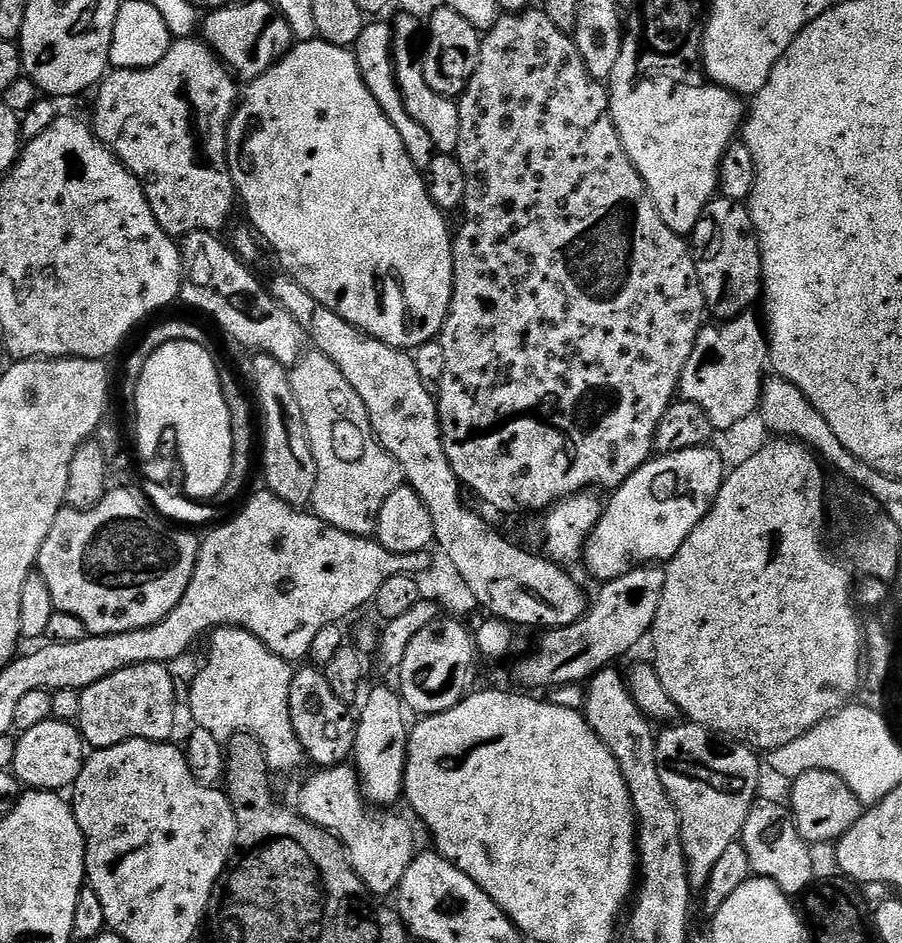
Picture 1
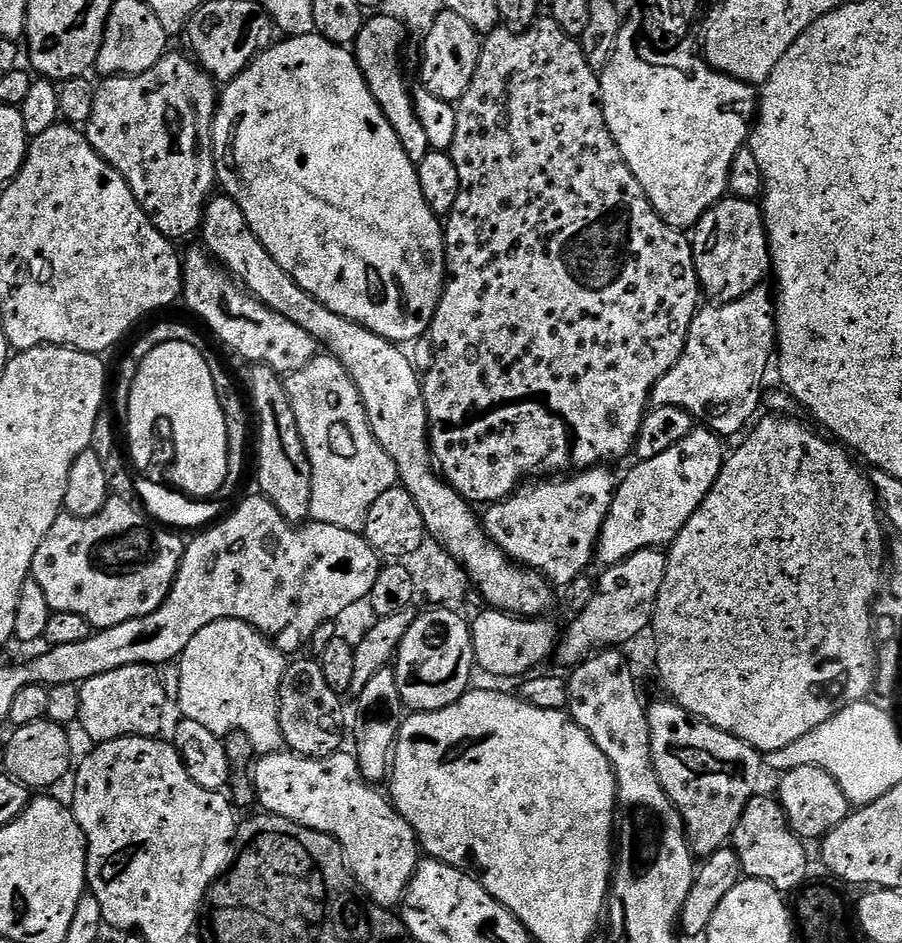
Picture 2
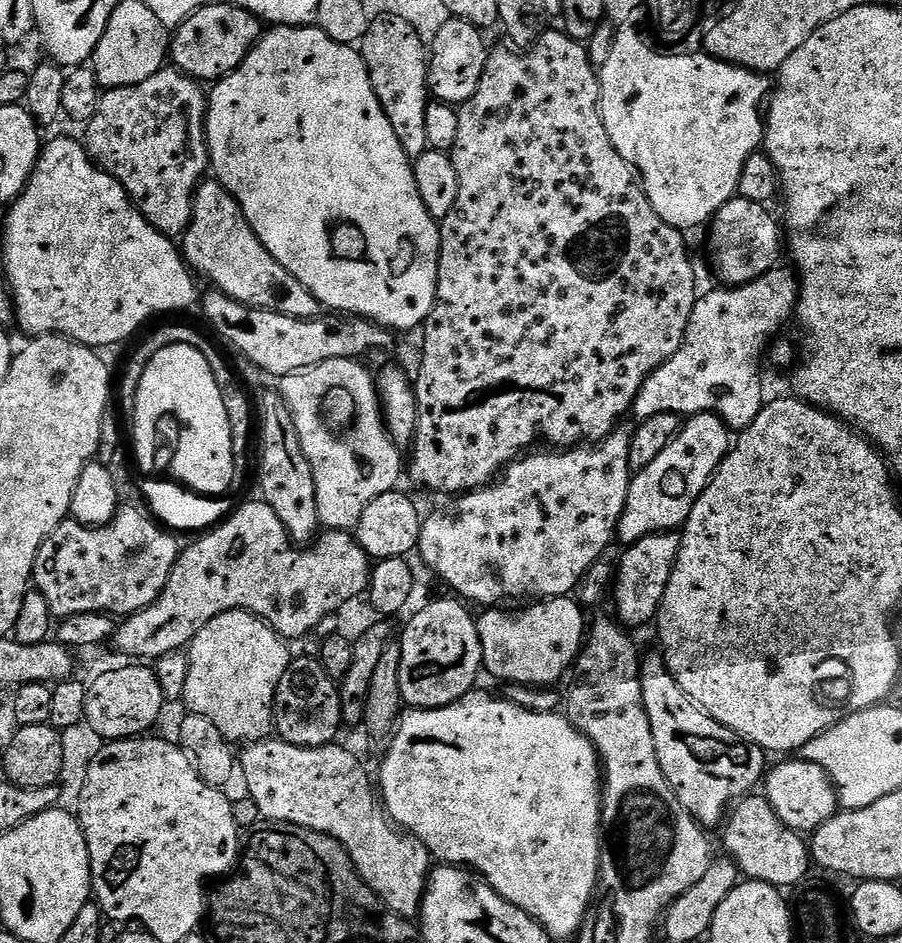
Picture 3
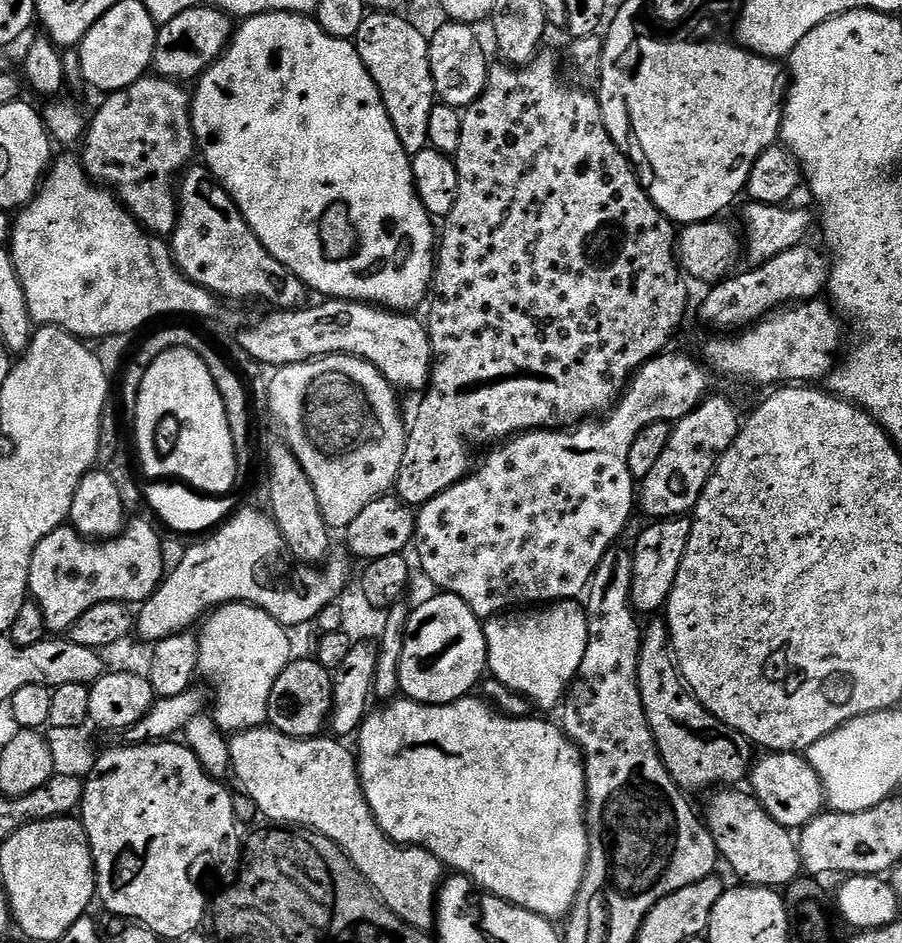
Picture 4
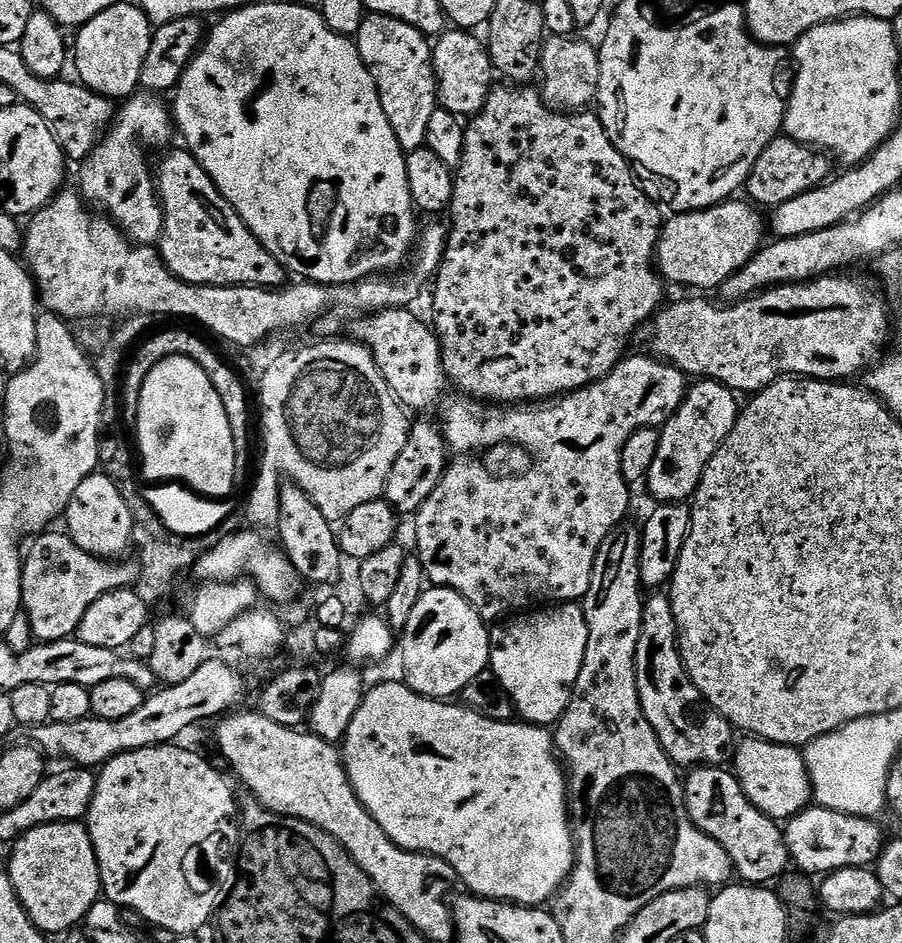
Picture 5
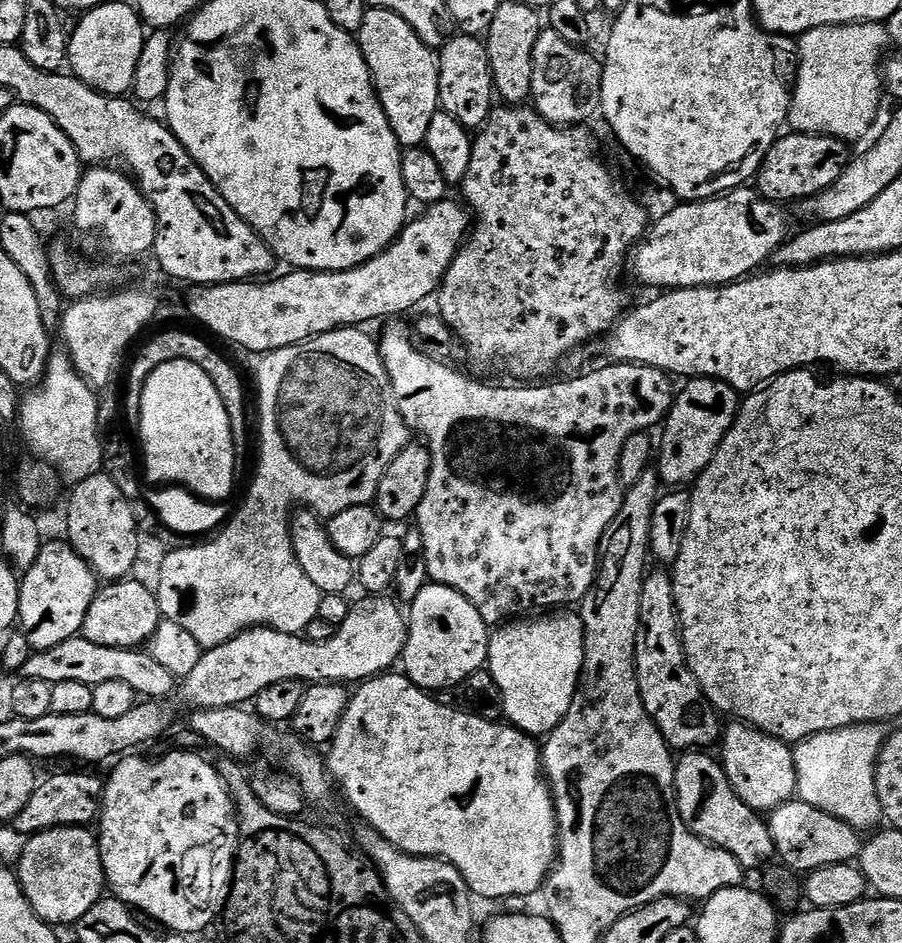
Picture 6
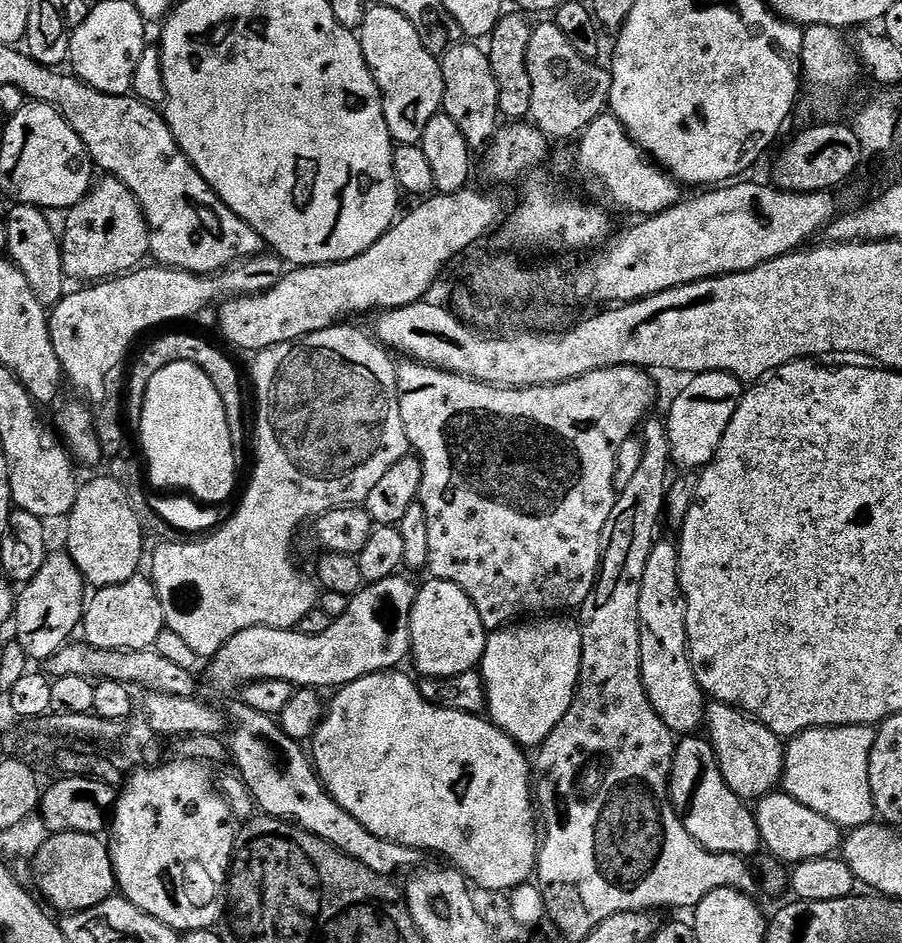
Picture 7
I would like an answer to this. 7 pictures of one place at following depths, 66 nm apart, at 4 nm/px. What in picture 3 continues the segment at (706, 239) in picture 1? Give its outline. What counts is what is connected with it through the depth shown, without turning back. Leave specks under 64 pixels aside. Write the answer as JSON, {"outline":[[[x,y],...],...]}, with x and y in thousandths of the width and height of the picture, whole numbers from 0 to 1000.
{"outline":[[[815,208],[790,229],[785,242],[787,265],[799,300],[808,304],[825,302],[864,281],[865,263],[867,267],[869,259],[867,242],[853,223],[848,216]]]}

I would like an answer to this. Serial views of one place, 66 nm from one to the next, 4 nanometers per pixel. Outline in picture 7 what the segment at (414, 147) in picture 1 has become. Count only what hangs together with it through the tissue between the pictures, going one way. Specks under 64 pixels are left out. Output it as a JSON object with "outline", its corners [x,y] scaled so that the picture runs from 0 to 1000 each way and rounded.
{"outline":[[[420,6],[409,7],[397,37],[401,57],[410,70],[412,82],[426,109],[428,134],[432,138],[436,150],[440,154],[465,153],[477,125],[486,122],[492,109],[492,84],[488,73],[488,64],[480,59],[477,53],[472,53],[468,40],[463,40],[463,32],[459,32],[457,24],[450,19],[446,19],[446,15],[441,15],[441,11]]]}

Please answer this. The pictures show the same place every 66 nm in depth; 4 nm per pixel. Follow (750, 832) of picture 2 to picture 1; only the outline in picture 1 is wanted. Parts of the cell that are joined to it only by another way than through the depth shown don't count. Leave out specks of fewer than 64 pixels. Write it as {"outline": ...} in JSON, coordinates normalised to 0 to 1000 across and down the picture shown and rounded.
{"outline":[[[839,847],[831,863],[827,863],[827,876],[820,882],[819,894],[825,896],[835,926],[858,935],[875,951],[886,951],[901,936],[901,900],[882,879],[877,860],[863,849]]]}

